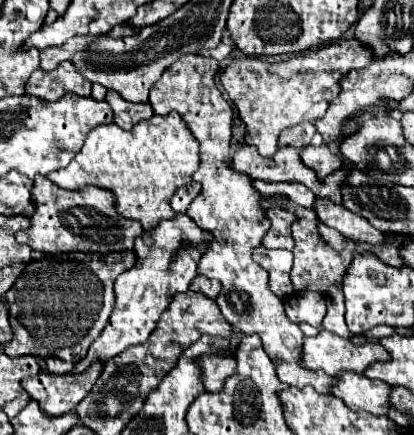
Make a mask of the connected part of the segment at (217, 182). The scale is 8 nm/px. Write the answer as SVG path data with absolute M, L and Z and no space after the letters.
M184 55L178 63L172 63L158 83L150 89L150 105L154 113L166 117L176 111L192 135L200 141L200 169L192 175L202 185L200 195L190 203L186 215L194 219L200 229L214 235L214 243L204 251L198 273L222 283L218 305L222 315L234 323L244 335L260 335L264 351L274 359L278 379L294 387L312 385L318 393L330 395L336 379L322 371L310 371L302 367L302 341L304 333L292 323L284 311L282 299L268 289L268 271L252 261L252 253L262 245L270 219L264 215L260 205L262 195L254 189L252 179L232 169L232 107L216 87L218 61L202 55Z

